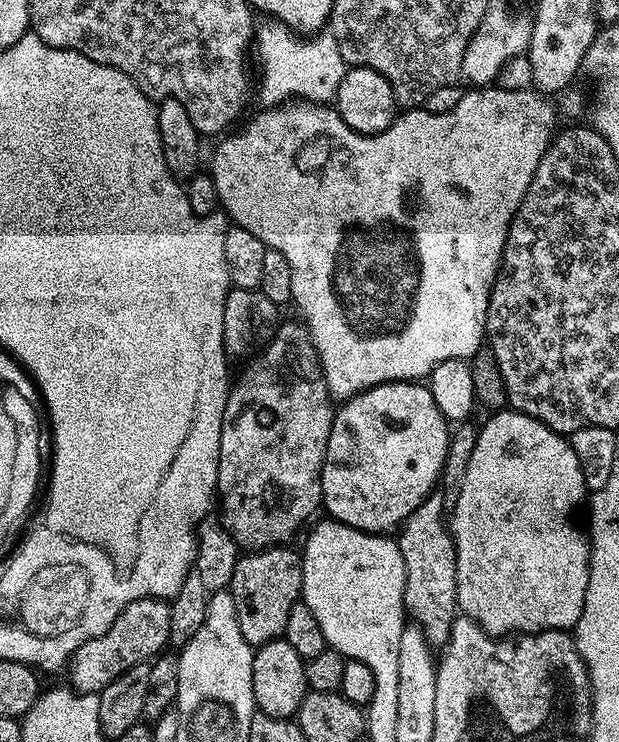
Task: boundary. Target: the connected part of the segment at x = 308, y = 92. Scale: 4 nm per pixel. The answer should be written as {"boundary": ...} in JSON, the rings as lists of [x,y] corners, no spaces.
{"boundary":[[[269,19],[268,24],[259,25],[254,36],[254,56],[260,59],[260,68],[264,73],[260,76],[260,100],[264,106],[279,106],[293,98],[303,98],[317,106],[327,105],[335,101],[336,91],[342,82],[346,65],[338,50],[338,42],[334,42],[331,31],[324,30],[311,38],[301,38],[291,28],[278,20]]]}

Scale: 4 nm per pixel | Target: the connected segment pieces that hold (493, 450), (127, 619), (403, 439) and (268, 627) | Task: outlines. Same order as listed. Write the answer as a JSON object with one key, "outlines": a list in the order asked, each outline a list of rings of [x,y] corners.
{"outlines":[[[[501,410],[495,414],[487,417],[489,420],[485,422],[476,434],[476,445],[474,446],[474,454],[470,454],[470,462],[466,466],[466,478],[462,478],[462,486],[458,494],[458,506],[454,506],[454,510],[450,514],[450,531],[452,533],[452,542],[456,545],[456,602],[459,611],[465,616],[469,616],[479,628],[484,629],[489,636],[497,638],[507,637],[509,634],[531,634],[534,632],[558,632],[561,630],[575,629],[576,624],[580,620],[582,614],[582,606],[586,598],[586,586],[588,585],[588,563],[590,562],[590,554],[592,549],[590,541],[586,535],[585,529],[580,528],[571,520],[570,517],[575,514],[576,507],[580,503],[583,505],[586,500],[586,489],[584,486],[584,479],[582,478],[582,466],[578,466],[578,454],[574,454],[571,443],[561,433],[556,432],[552,428],[546,427],[540,420],[535,420],[533,416],[527,416],[515,410]]],[[[147,596],[141,600],[130,602],[114,618],[110,630],[90,642],[86,642],[77,652],[73,652],[72,659],[67,665],[66,673],[72,681],[71,687],[78,692],[99,693],[114,678],[118,678],[130,666],[143,664],[159,657],[169,647],[170,641],[170,604],[167,600],[156,600]]],[[[398,380],[391,384],[379,384],[373,388],[367,388],[364,392],[351,396],[335,409],[332,417],[332,429],[326,446],[324,465],[320,471],[320,495],[323,511],[328,511],[325,513],[331,519],[338,520],[342,524],[349,524],[351,528],[360,528],[363,532],[388,534],[391,533],[391,528],[392,531],[399,529],[400,525],[410,518],[410,514],[414,514],[414,510],[418,510],[418,506],[422,506],[424,499],[437,487],[440,471],[444,468],[444,459],[448,453],[449,439],[449,421],[445,420],[444,415],[438,410],[438,406],[434,406],[434,398],[430,394],[427,383]]],[[[277,546],[259,552],[248,552],[236,561],[230,591],[238,614],[238,630],[246,643],[259,646],[281,639],[290,619],[290,610],[301,599],[304,590],[304,561],[299,551]]]]}

